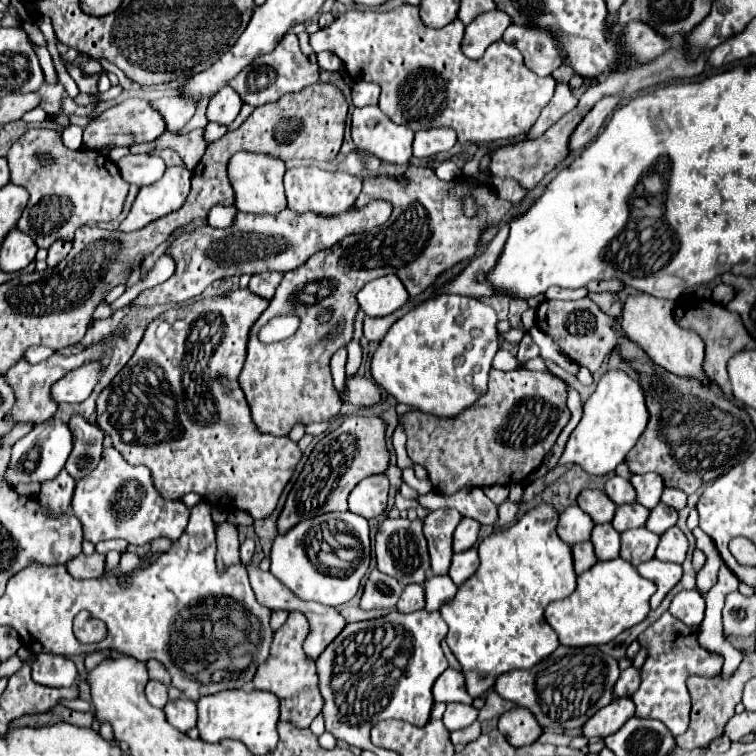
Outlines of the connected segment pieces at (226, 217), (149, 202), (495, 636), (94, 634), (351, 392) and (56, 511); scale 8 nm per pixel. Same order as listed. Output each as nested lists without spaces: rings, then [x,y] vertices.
[[[215,206],[215,208],[211,208],[207,222],[213,228],[229,228],[229,226],[233,226],[237,212],[239,210],[233,206]]]
[[[167,168],[157,184],[143,186],[131,206],[131,212],[121,222],[119,230],[131,232],[147,226],[149,222],[179,210],[189,194],[191,170],[187,168]]]
[[[541,502],[537,508],[525,512],[511,528],[487,536],[479,544],[479,570],[465,584],[461,584],[457,596],[441,608],[441,614],[449,626],[447,644],[463,666],[465,688],[473,698],[491,690],[497,676],[515,668],[531,668],[559,646],[555,630],[543,618],[543,610],[549,602],[573,594],[577,574],[573,568],[571,546],[559,538],[557,522],[559,510]]]
[[[79,612],[73,621],[75,638],[81,644],[95,644],[107,636],[107,626],[101,620],[89,620],[89,612]]]
[[[365,376],[347,378],[347,388],[341,394],[343,402],[349,402],[353,406],[363,406],[363,408],[369,408],[369,406],[377,404],[379,398],[381,398],[379,386]]]
[[[63,470],[55,480],[49,480],[49,484],[41,484],[37,502],[53,518],[65,516],[71,510],[73,490],[75,490],[75,478],[67,470]]]

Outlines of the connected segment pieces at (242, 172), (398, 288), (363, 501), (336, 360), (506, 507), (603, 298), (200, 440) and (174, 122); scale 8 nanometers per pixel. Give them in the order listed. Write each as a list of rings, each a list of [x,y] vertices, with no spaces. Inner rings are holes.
[[[237,152],[229,162],[229,180],[235,190],[235,206],[241,212],[251,214],[277,214],[287,208],[285,188],[283,188],[285,162],[271,154]]]
[[[387,274],[365,284],[359,290],[357,300],[367,316],[387,316],[401,308],[409,300],[409,294],[395,274]]]
[[[385,474],[367,476],[349,494],[349,510],[367,520],[385,512],[389,492],[389,478]]]
[[[339,348],[331,358],[331,373],[335,390],[341,394],[345,388],[345,365],[347,361],[347,350]]]
[[[505,500],[505,502],[499,506],[499,520],[497,520],[495,526],[497,526],[497,528],[503,528],[505,524],[509,524],[509,522],[515,518],[517,510],[519,510],[519,502]]]
[[[589,292],[589,298],[591,298],[603,312],[607,312],[609,316],[615,316],[615,318],[621,316],[621,302],[619,302],[617,294],[611,294],[611,292]]]
[[[239,288],[239,290],[233,290],[223,296],[201,298],[189,306],[179,306],[179,308],[171,308],[171,310],[163,312],[159,318],[155,318],[147,326],[143,340],[139,342],[139,346],[137,346],[135,354],[131,356],[131,360],[127,362],[127,366],[99,394],[99,398],[97,398],[99,428],[107,436],[111,436],[115,450],[121,452],[121,456],[125,458],[127,464],[133,464],[133,466],[143,464],[151,470],[151,480],[153,480],[153,486],[159,492],[159,496],[163,496],[167,500],[177,500],[179,496],[183,496],[187,492],[195,492],[201,498],[209,500],[215,508],[223,510],[223,506],[231,506],[235,510],[245,510],[255,520],[267,518],[275,510],[285,484],[291,480],[295,466],[301,460],[301,450],[289,436],[273,436],[273,434],[259,432],[259,428],[251,420],[251,412],[249,412],[245,394],[239,386],[239,372],[241,372],[245,356],[247,356],[249,330],[261,316],[261,312],[267,308],[267,304],[269,302],[263,300],[261,296],[253,296],[249,292],[249,288]],[[201,354],[211,354],[211,356],[203,366],[199,364],[199,372],[191,372],[191,366],[201,360]],[[185,358],[187,358],[187,390],[183,386],[183,360]],[[145,366],[151,370],[155,370],[155,368],[163,370],[165,382],[171,386],[171,400],[175,402],[175,412],[179,418],[175,422],[179,422],[179,424],[175,424],[171,420],[169,436],[155,436],[155,440],[151,440],[151,442],[147,438],[145,444],[133,444],[133,442],[127,444],[127,442],[123,442],[121,432],[111,424],[111,408],[113,408],[113,404],[131,408],[133,400],[127,402],[127,396],[131,394],[129,386],[141,384],[141,382],[137,382],[137,376],[141,376],[141,368],[145,368]]]
[[[159,98],[149,104],[163,116],[165,128],[169,132],[177,132],[179,128],[183,128],[195,114],[195,104],[183,98]]]

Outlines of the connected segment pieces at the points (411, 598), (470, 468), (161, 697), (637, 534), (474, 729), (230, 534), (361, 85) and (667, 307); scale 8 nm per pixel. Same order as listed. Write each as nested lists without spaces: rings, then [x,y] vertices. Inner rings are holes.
[[[409,584],[405,586],[399,602],[397,602],[397,610],[399,612],[415,612],[425,608],[425,592],[423,586],[419,584]]]
[[[519,368],[513,372],[491,370],[489,390],[483,400],[467,408],[467,412],[455,416],[455,420],[437,420],[435,416],[409,412],[401,416],[401,424],[407,434],[407,454],[415,464],[421,464],[427,470],[433,490],[439,494],[455,494],[463,486],[507,486],[515,482],[515,474],[519,474],[519,482],[525,480],[551,450],[569,418],[571,412],[567,408],[567,384],[551,372]]]
[[[149,680],[147,688],[145,688],[145,696],[147,696],[147,700],[149,700],[151,706],[163,708],[167,704],[167,686],[163,682]]]
[[[647,528],[631,530],[621,534],[621,558],[633,566],[639,566],[655,556],[659,544],[659,536],[649,532]]]
[[[473,722],[471,726],[467,726],[463,730],[451,732],[451,742],[453,742],[453,746],[457,746],[457,744],[469,744],[469,742],[473,742],[479,736],[481,736],[481,724]]]
[[[223,522],[217,528],[217,570],[223,572],[231,564],[239,564],[239,540],[237,540],[237,528],[229,522]]]
[[[357,82],[357,84],[353,84],[351,98],[353,98],[353,106],[355,108],[377,104],[377,100],[379,100],[379,86],[373,84],[373,82]]]
[[[645,292],[631,294],[631,296],[627,296],[627,300],[623,304],[621,328],[629,340],[639,344],[651,356],[651,360],[655,360],[655,364],[667,368],[669,372],[675,372],[677,376],[695,376],[695,378],[705,380],[707,376],[701,368],[705,344],[695,332],[683,330],[675,322],[673,308],[675,308],[675,304],[671,304],[669,300],[659,300]]]

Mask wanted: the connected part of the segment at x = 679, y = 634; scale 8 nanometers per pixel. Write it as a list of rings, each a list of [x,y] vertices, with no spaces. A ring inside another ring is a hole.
[[[665,612],[657,622],[653,622],[639,638],[639,646],[647,650],[647,658],[645,658],[645,664],[641,666],[641,686],[639,690],[631,696],[631,700],[635,702],[637,710],[635,710],[635,716],[637,718],[655,718],[655,720],[661,720],[671,734],[683,734],[689,726],[689,692],[687,692],[687,678],[689,676],[717,676],[721,672],[721,666],[723,666],[723,656],[721,654],[715,654],[715,652],[709,652],[707,648],[703,648],[699,644],[699,632],[701,632],[701,626],[687,626],[679,620],[675,620],[669,612]]]

